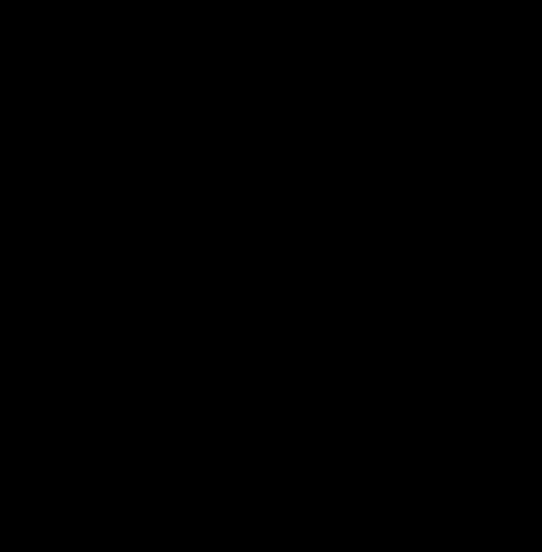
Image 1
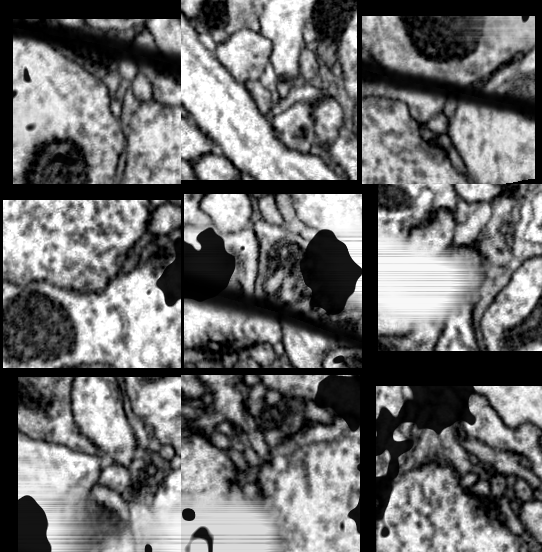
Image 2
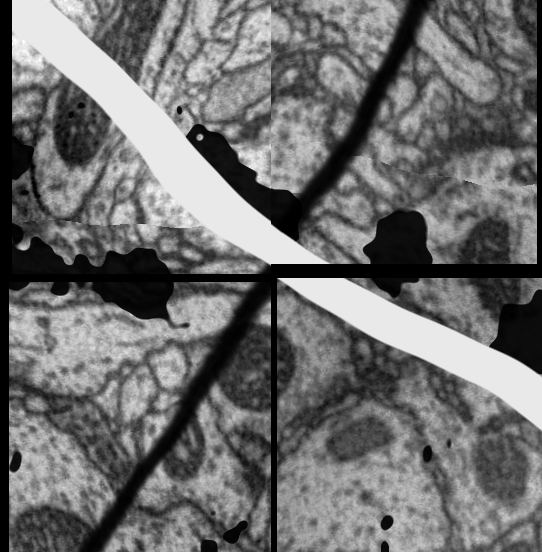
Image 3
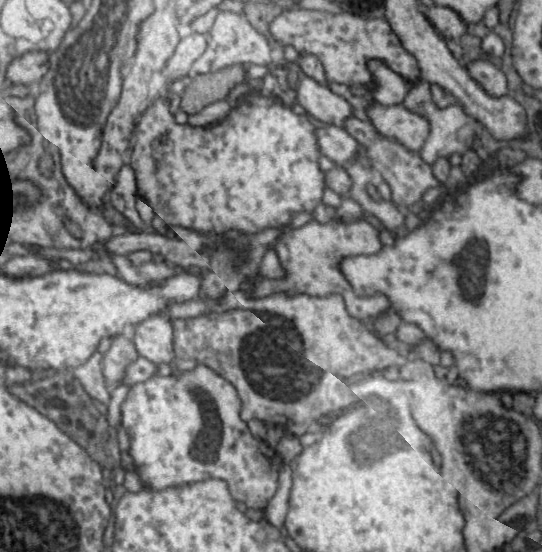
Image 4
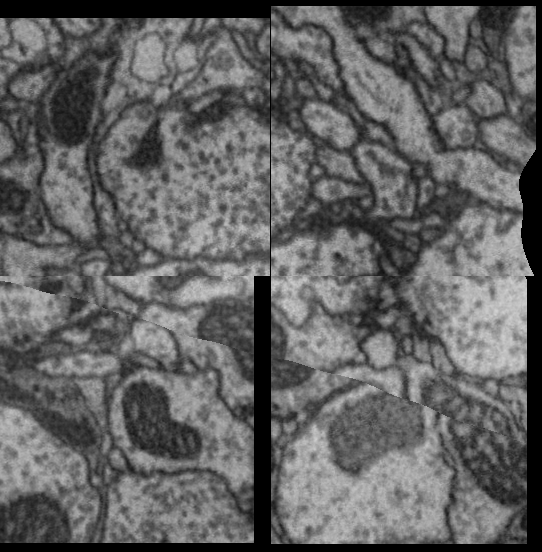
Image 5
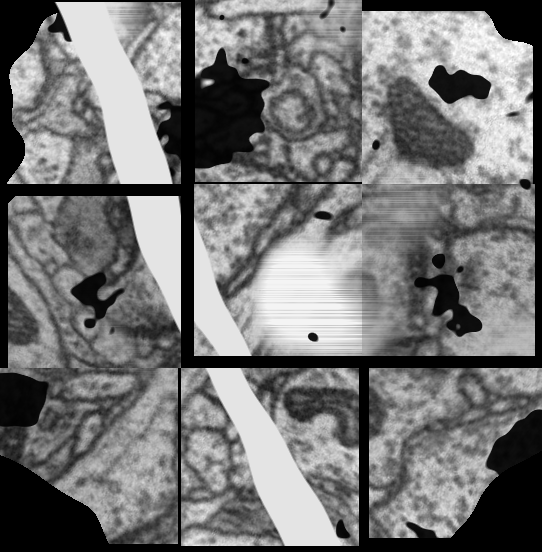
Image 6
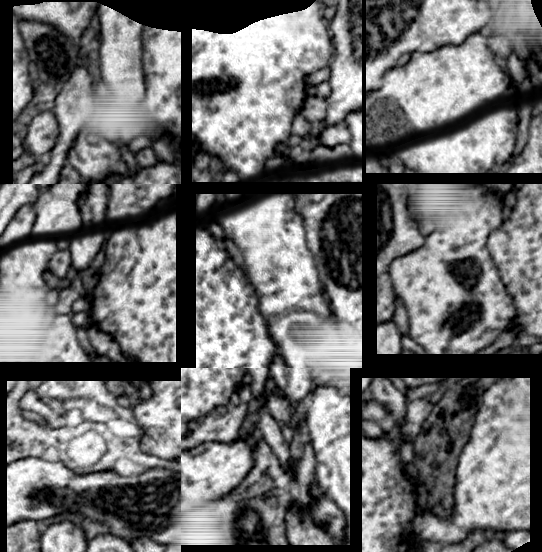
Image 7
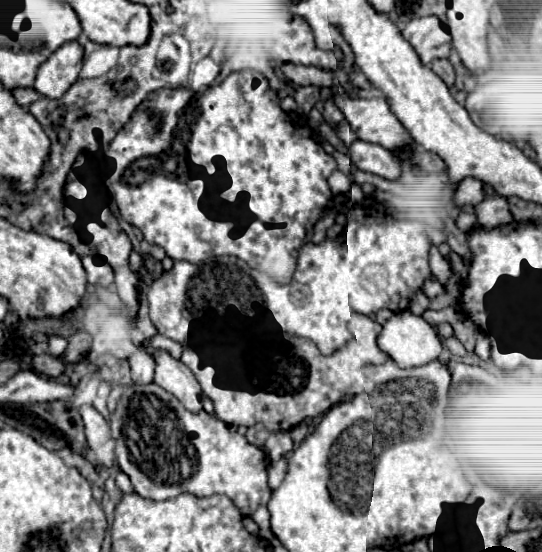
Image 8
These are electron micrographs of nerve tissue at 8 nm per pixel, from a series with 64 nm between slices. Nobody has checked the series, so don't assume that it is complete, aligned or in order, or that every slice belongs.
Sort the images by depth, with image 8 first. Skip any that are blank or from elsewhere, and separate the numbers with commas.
8, 2, 5, 7, 4, 3, 6

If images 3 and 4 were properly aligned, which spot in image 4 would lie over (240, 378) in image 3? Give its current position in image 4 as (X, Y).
(267, 374)

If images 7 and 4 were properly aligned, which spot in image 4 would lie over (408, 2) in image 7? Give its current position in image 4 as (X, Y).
(487, 476)

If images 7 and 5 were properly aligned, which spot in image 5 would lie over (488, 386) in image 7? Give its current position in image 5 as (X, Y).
(90, 458)

